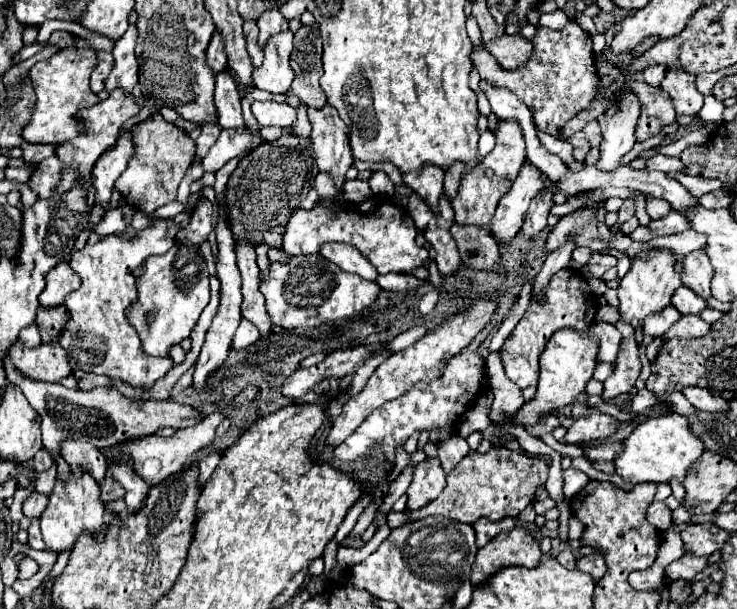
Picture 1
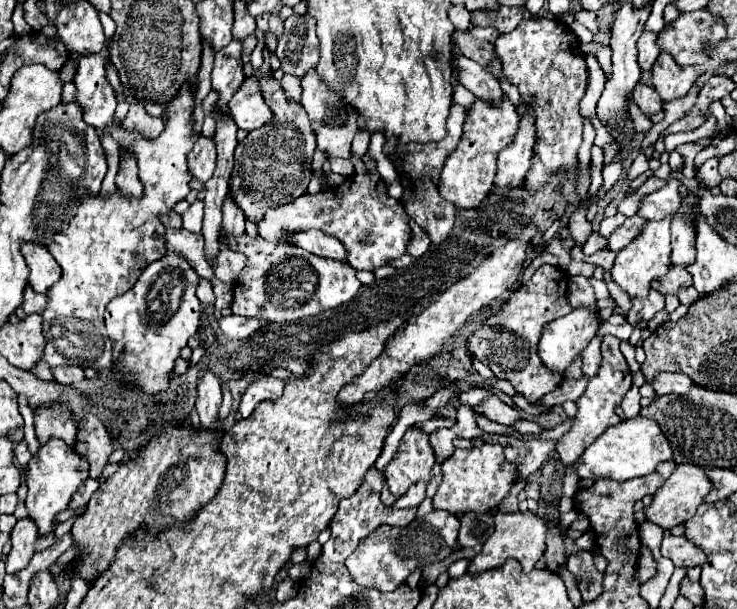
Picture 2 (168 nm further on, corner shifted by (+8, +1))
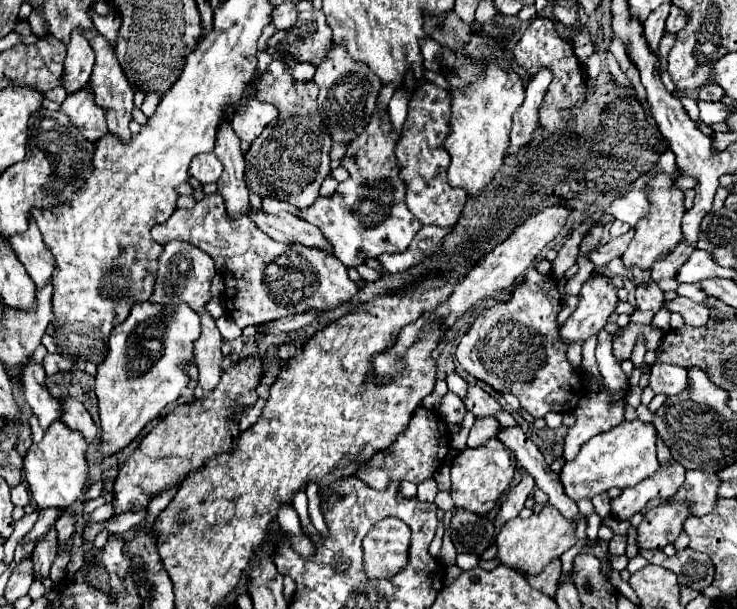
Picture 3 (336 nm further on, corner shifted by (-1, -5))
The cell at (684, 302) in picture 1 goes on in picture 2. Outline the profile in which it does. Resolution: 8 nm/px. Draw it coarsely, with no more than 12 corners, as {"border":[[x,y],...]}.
{"border":[[672,266],[652,288],[664,296],[692,286],[692,276]]}

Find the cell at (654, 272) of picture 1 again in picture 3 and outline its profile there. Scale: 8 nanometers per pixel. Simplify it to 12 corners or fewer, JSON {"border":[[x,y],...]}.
{"border":[[681,170],[645,184],[649,216],[635,226],[621,260],[637,280],[681,242]]}

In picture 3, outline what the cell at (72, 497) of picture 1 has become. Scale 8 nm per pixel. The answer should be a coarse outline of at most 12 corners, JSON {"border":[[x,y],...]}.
{"border":[[57,420],[23,460],[39,508],[67,508],[87,482],[87,442]]}

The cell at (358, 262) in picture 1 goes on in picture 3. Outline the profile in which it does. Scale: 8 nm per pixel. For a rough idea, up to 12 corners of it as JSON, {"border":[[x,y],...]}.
{"border":[[247,212],[257,228],[283,244],[333,252],[321,230],[293,216]]}

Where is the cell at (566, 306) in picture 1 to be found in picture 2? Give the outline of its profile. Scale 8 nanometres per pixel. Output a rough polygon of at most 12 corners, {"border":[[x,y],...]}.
{"border":[[540,266],[468,350],[530,404],[560,380],[536,352],[572,310],[568,274]]}

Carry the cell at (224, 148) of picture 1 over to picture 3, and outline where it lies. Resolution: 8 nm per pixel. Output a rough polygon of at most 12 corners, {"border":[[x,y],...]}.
{"border":[[213,152],[189,164],[189,176],[201,184],[217,182],[223,164]]}

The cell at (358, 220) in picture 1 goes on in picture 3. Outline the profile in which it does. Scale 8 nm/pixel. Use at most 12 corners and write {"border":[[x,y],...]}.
{"border":[[389,114],[349,144],[349,180],[309,208],[267,214],[317,226],[345,266],[405,252],[421,222],[405,204]]}

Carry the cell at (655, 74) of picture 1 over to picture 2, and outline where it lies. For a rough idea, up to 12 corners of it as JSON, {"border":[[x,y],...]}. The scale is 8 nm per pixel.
{"border":[[642,32],[638,64],[650,72],[660,50],[656,34]]}

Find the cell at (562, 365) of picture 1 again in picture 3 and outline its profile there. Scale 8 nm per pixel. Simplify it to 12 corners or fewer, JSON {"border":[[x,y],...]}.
{"border":[[609,274],[583,282],[579,304],[559,330],[569,344],[607,324],[619,302]]}

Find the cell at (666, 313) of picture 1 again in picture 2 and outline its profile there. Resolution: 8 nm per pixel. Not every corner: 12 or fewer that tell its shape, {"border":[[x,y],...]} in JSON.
{"border":[[650,290],[648,298],[636,298],[628,312],[628,322],[640,322],[652,320],[664,310],[664,296]]}

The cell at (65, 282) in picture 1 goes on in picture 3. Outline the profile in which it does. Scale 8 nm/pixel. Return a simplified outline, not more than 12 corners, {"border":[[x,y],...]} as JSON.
{"border":[[37,224],[9,244],[37,286],[55,270]]}

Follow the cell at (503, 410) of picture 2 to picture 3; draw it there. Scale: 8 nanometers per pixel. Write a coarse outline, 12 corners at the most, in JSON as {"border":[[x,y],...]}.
{"border":[[467,386],[463,404],[475,416],[495,416],[499,402],[483,388]]}

